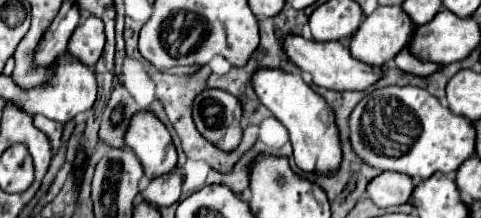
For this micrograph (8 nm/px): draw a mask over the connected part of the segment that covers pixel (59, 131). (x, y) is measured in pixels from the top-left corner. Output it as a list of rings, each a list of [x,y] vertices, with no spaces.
[[[35,115],[35,125],[43,133],[47,133],[47,137],[51,141],[51,153],[57,155],[57,151],[63,147],[63,123],[57,123],[57,121],[51,121],[47,117]]]

